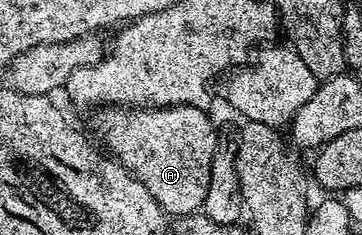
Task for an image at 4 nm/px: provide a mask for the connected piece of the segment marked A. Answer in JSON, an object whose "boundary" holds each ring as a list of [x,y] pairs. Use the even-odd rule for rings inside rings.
{"boundary":[[[108,104],[97,109],[96,134],[101,138],[103,149],[128,169],[138,181],[146,186],[146,192],[158,200],[165,215],[181,216],[195,214],[206,200],[206,188],[210,184],[210,164],[218,145],[216,130],[205,111],[198,106],[157,106],[155,108],[125,108]]]}

